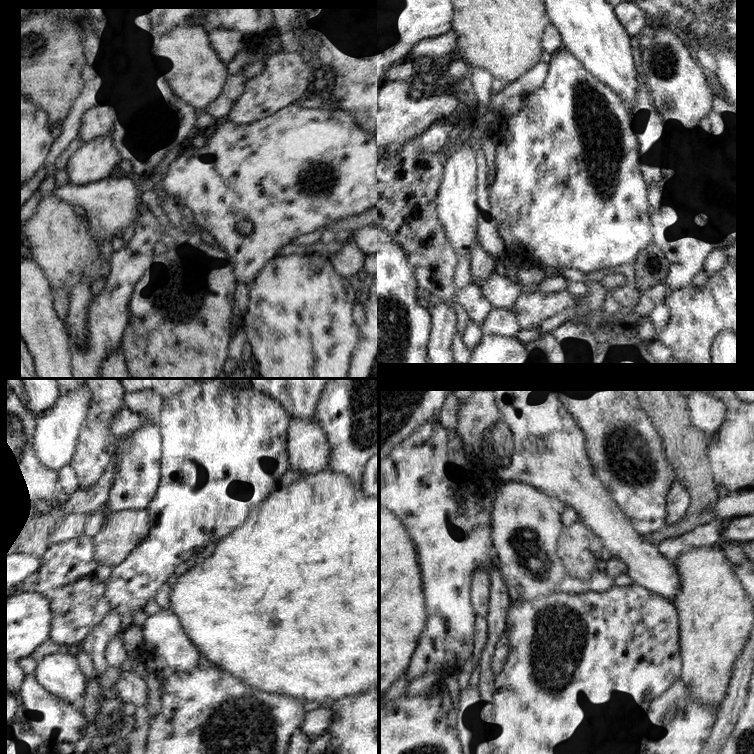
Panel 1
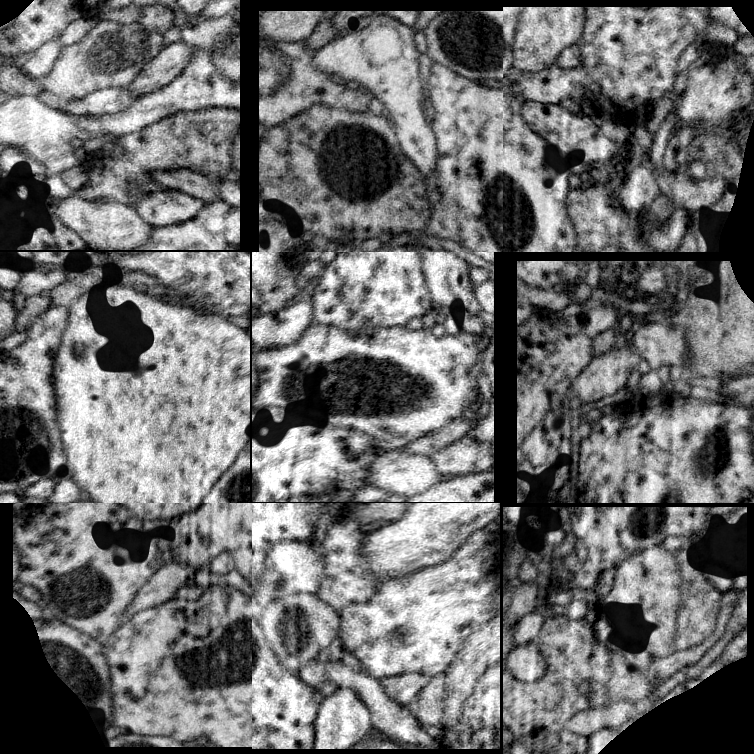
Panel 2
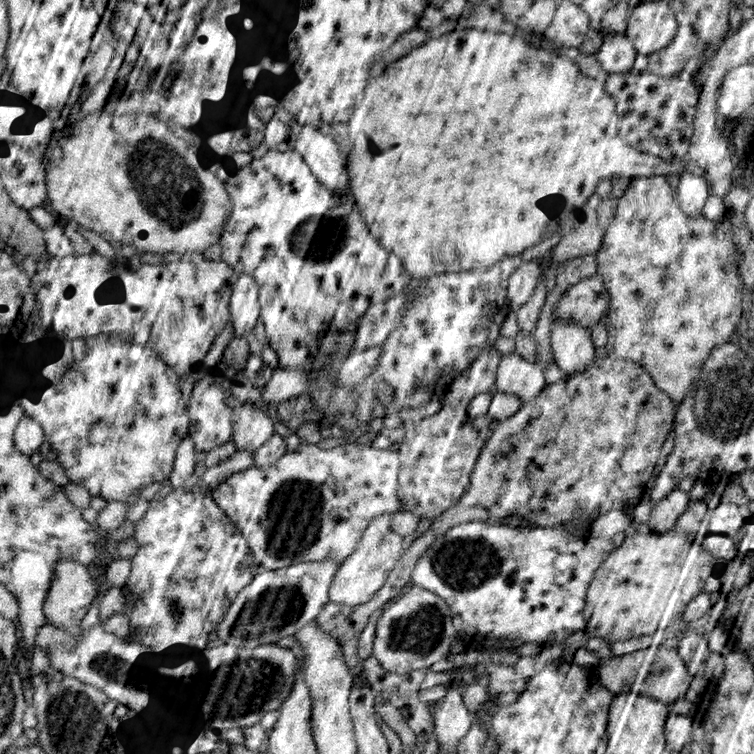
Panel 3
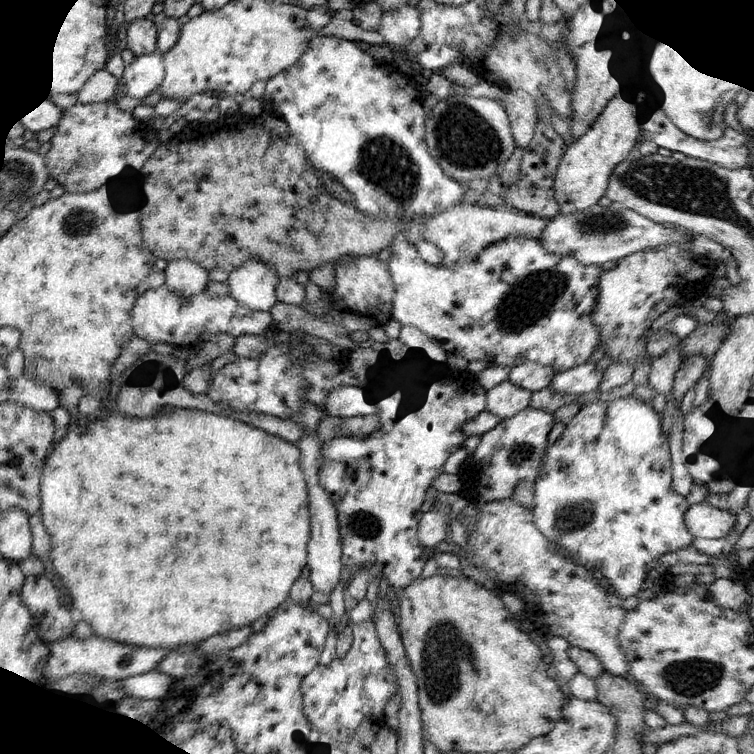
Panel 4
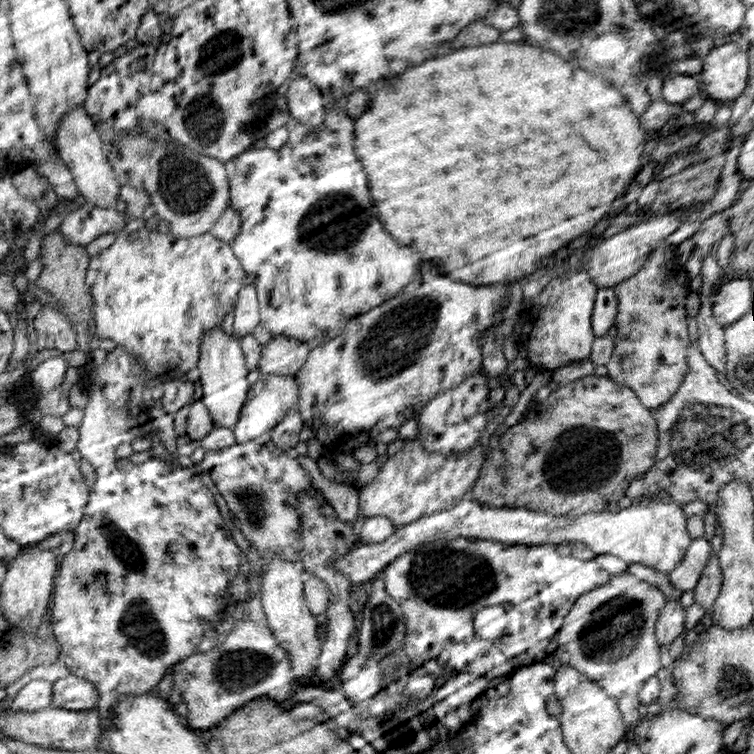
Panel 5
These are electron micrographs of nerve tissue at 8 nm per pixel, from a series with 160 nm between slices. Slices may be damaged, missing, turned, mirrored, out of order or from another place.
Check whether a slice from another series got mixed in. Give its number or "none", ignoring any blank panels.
none

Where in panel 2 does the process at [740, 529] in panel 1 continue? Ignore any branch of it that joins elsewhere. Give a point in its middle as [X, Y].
[396, 722]

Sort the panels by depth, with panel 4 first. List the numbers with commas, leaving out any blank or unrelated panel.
4, 3, 5, 2, 1

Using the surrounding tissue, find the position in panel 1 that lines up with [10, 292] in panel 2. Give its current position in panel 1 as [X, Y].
[106, 654]

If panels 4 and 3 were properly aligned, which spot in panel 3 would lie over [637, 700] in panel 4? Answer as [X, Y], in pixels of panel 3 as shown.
[3, 227]

